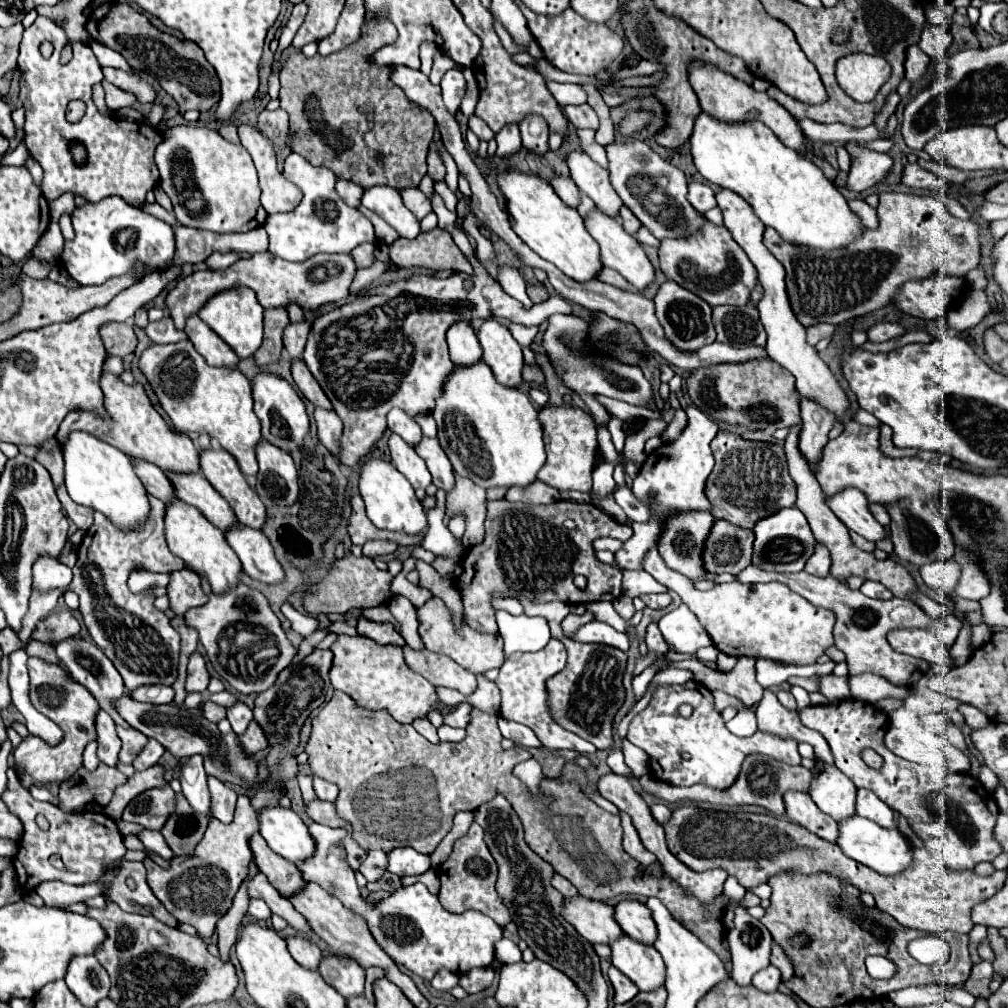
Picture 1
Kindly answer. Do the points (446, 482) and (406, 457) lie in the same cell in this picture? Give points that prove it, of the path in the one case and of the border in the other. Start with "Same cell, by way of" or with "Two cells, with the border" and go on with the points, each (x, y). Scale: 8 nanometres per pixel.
Two cells, with the border (414, 446), (419, 457), (427, 464), (432, 482)

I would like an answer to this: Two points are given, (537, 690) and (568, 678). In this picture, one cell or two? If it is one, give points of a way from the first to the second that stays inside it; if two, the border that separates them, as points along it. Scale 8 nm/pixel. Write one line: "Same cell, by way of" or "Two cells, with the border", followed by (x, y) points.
Two cells, with the border (552, 639), (558, 639), (562, 646), (566, 648), (567, 662), (563, 671), (548, 680), (548, 704), (557, 723), (577, 734)

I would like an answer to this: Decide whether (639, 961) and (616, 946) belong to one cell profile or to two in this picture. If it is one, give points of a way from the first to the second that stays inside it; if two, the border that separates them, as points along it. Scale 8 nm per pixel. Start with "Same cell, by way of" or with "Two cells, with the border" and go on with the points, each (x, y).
Same cell, by way of (635, 962)

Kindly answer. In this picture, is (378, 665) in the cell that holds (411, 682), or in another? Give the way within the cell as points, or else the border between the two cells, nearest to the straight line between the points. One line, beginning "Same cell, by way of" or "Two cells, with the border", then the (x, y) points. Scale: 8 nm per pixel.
Same cell, by way of (394, 676)

